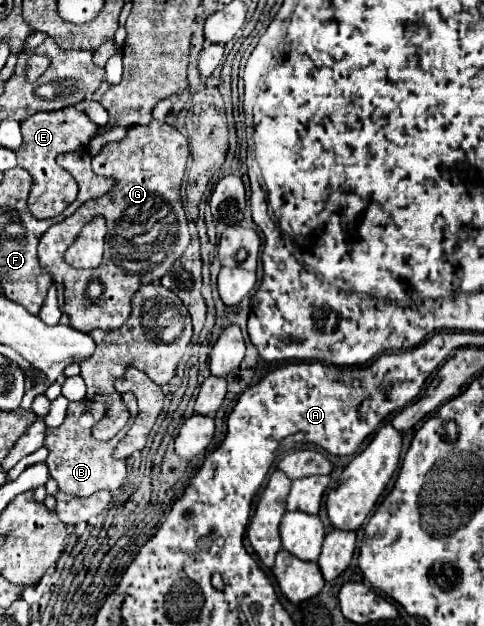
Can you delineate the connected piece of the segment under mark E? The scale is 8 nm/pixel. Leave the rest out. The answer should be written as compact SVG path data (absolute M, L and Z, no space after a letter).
M63 108L57 112L37 112L35 116L29 116L21 122L21 134L23 144L19 146L17 162L21 168L25 168L33 176L33 188L29 192L29 212L35 218L53 218L61 214L69 200L75 200L77 196L77 184L67 170L63 170L55 158L61 152L75 152L87 148L91 138L97 134L97 124L93 124L83 112L77 108Z

